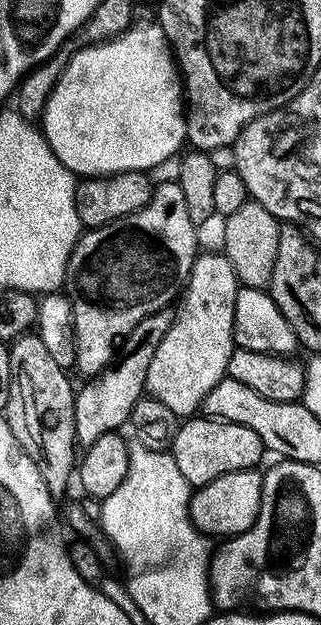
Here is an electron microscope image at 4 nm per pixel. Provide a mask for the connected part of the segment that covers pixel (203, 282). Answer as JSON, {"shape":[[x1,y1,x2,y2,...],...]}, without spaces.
{"shape":[[203,251,194,258,190,278,184,285,180,303,174,312,174,321,168,334,164,334,160,346,156,346,156,354,152,354,152,366,148,366,148,378,146,379,146,392,153,399,164,402,164,406,168,406,168,410,172,410,180,418,193,417,201,409,207,394,221,380,227,379,228,358,234,353,236,347,234,303,240,285,232,270,232,262,228,262,228,258,221,251,205,252]]}

